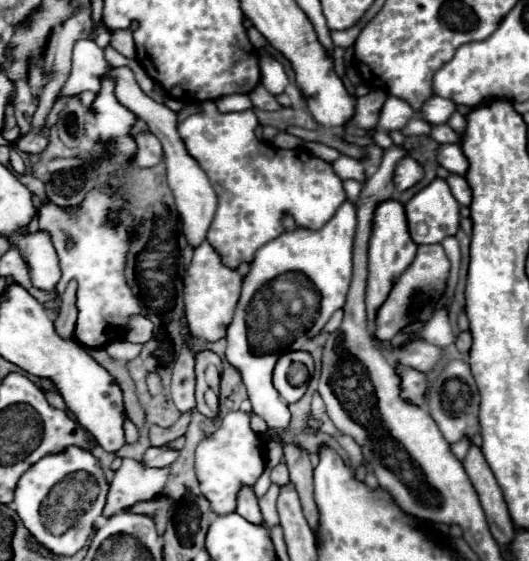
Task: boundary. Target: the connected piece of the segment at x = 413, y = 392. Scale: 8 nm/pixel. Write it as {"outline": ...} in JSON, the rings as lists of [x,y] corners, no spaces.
{"outline":[[[397,365],[399,375],[403,377],[403,397],[407,397],[409,401],[415,401],[415,405],[423,405],[425,401],[425,389],[427,389],[427,381],[425,375],[421,371],[415,369],[407,369]]]}

